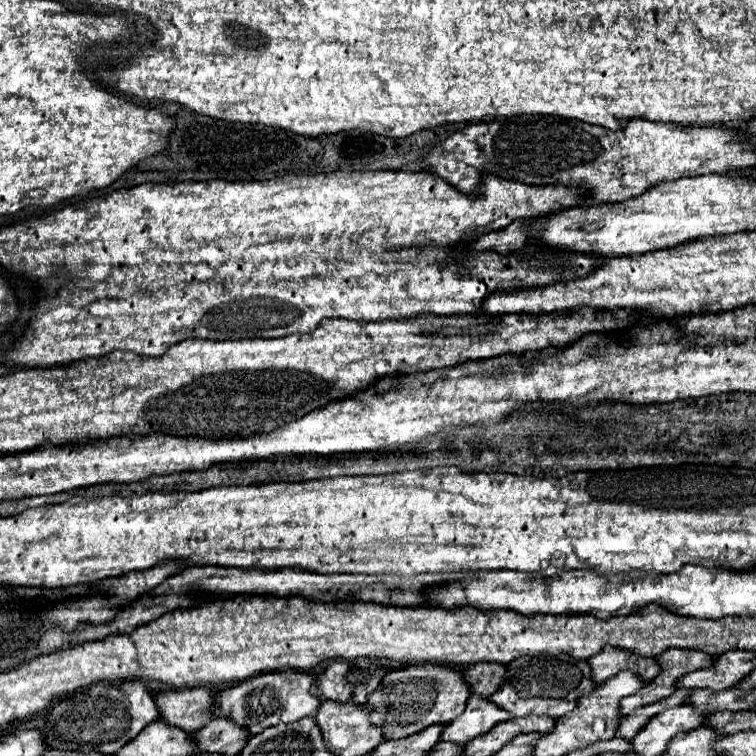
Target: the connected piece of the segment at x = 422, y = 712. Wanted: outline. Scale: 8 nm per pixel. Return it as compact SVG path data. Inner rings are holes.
M412 664L400 670L392 670L382 678L382 684L368 696L366 708L370 710L370 722L374 726L386 726L384 738L404 738L432 724L448 724L458 718L470 696L468 684L458 670L440 664Z

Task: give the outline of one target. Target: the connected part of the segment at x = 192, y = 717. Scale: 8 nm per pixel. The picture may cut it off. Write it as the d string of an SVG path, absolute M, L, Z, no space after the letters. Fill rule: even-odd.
M190 688L190 690L168 690L156 694L158 712L162 722L182 728L184 732L196 732L206 722L210 722L212 694L206 688Z

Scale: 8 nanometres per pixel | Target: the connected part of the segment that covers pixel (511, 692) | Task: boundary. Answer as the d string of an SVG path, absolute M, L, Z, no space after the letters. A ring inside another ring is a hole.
M568 654L534 658L522 656L506 664L504 682L498 692L494 692L494 696L488 696L488 700L510 712L514 718L536 714L556 720L572 712L576 708L576 702L582 696L590 694L590 690L594 690L594 682L590 680L590 666L586 660L576 660Z

